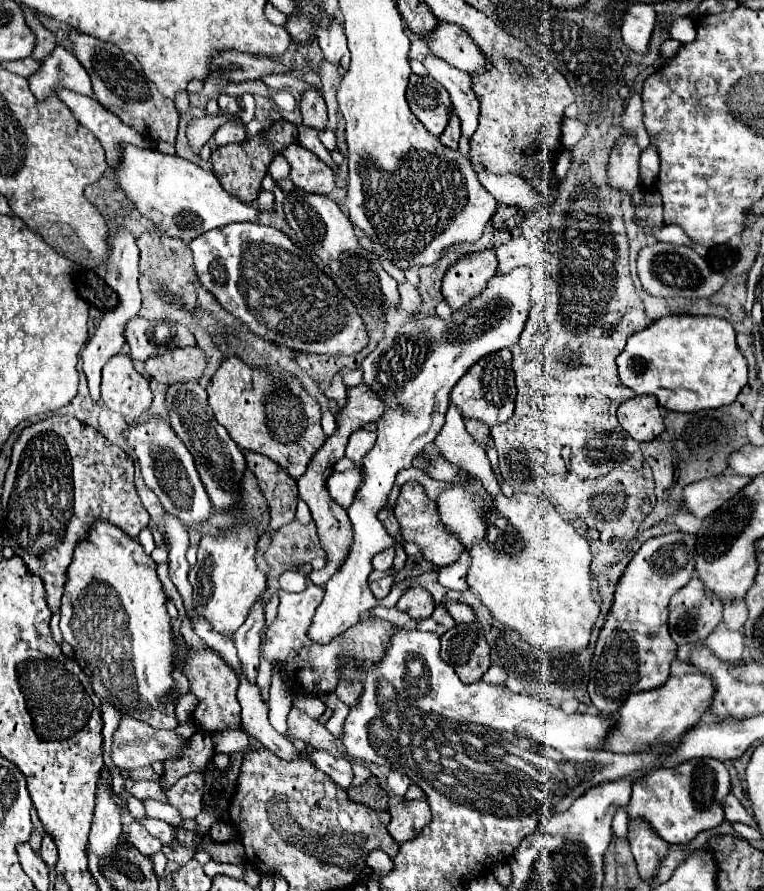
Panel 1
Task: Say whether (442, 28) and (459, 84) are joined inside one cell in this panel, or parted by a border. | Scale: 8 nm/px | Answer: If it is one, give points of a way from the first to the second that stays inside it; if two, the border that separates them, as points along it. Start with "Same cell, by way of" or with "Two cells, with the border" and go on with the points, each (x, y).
Two cells, with the border (430, 52), (449, 63), (449, 65), (470, 74)

